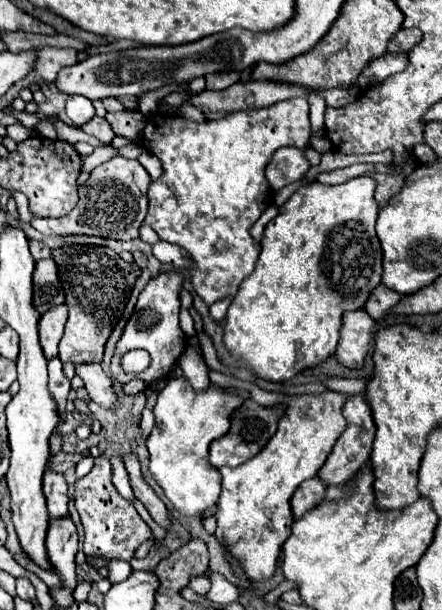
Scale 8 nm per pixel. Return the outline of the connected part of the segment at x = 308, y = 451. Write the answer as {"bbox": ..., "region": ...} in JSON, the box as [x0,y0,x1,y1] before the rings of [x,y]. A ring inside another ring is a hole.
{"bbox":[209,371,347,581],"region":[[[209,371],[209,379],[219,388],[235,387],[250,393],[251,399],[261,405],[287,405],[285,415],[277,423],[277,433],[269,439],[269,445],[237,467],[221,467],[221,495],[217,501],[217,531],[215,537],[227,545],[227,549],[241,561],[251,581],[267,579],[275,573],[275,563],[285,537],[293,523],[289,499],[301,481],[313,479],[323,467],[327,455],[333,451],[335,441],[345,431],[347,421],[343,417],[343,405],[347,397],[343,393],[325,391],[319,395],[285,395],[269,393],[255,384],[238,380],[228,374]]]}

